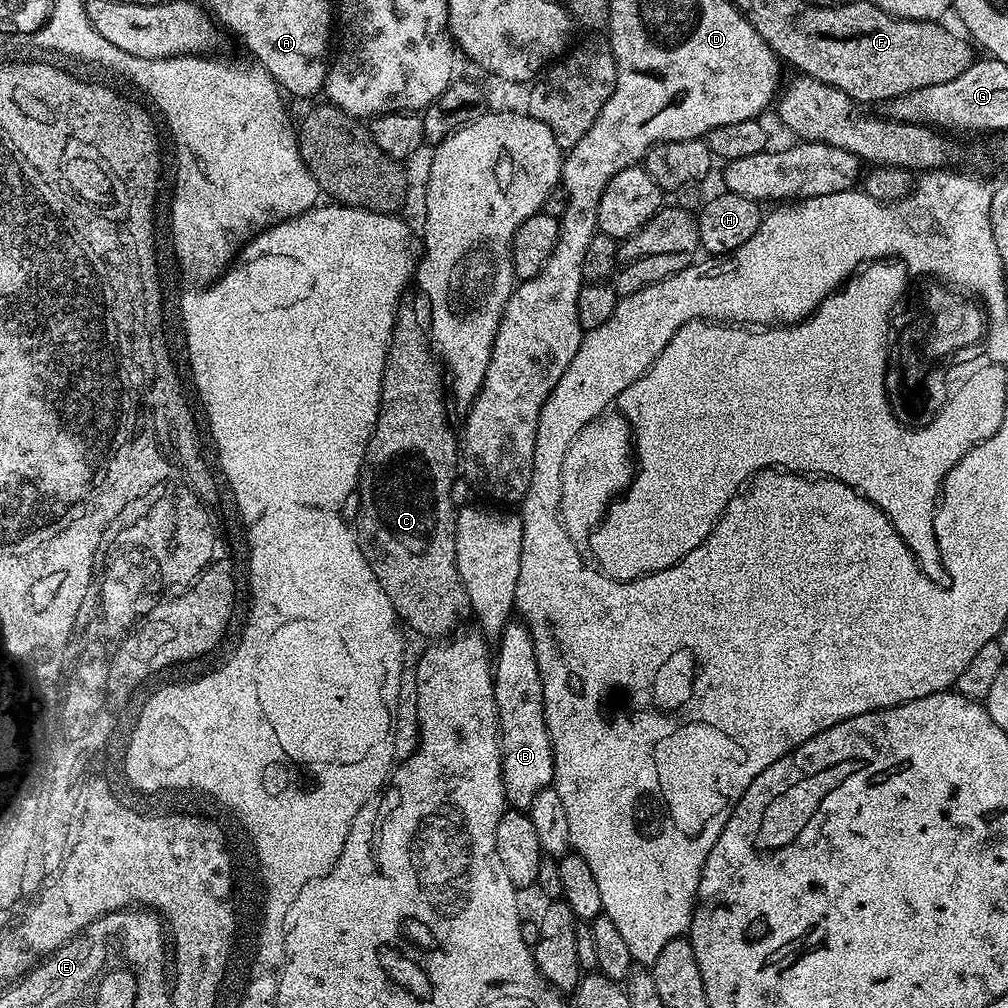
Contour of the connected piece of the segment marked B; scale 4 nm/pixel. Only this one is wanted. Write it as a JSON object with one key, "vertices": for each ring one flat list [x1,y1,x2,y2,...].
{"vertices":[[509,622,498,637,500,645,494,648,492,685,500,719,500,773,502,774,505,801,516,810,527,810,532,807,532,802,537,794,552,784,552,771,554,770,552,743,544,717,544,691,532,641,533,637,529,636,528,629,523,623]]}

